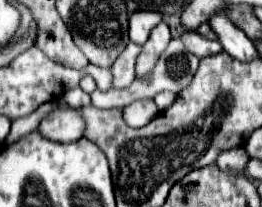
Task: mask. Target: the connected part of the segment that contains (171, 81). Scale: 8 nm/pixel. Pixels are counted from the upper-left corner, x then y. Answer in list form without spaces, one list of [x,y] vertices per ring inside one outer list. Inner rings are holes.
[[[178,35],[170,41],[166,51],[160,55],[156,67],[148,75],[138,77],[130,87],[126,87],[122,91],[120,89],[112,89],[112,91],[98,91],[96,89],[92,93],[92,105],[98,107],[98,109],[112,109],[112,107],[122,109],[122,107],[126,107],[126,105],[130,105],[132,101],[138,101],[138,99],[154,99],[154,95],[160,93],[160,91],[172,91],[172,93],[178,95],[182,89],[186,89],[192,83],[196,69],[198,69],[198,57],[186,49],[186,45],[182,43],[182,37]]]

